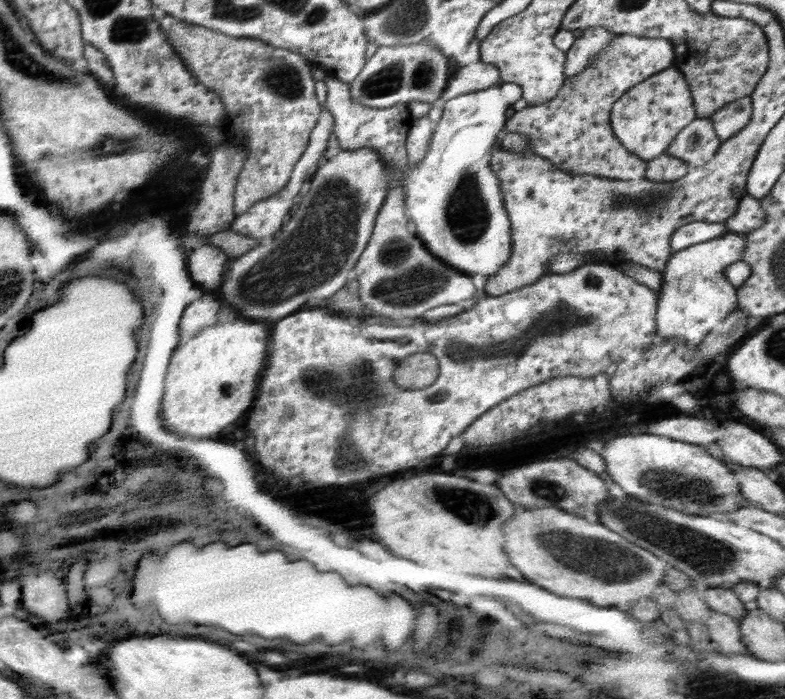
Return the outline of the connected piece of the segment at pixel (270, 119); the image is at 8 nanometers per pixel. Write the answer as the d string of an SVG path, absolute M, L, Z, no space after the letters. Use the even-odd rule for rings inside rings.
M167 15L156 23L160 23L161 29L184 59L190 74L221 98L225 105L225 116L220 125L222 130L224 132L228 129L232 132L242 130L247 133L247 138L242 143L236 144L247 150L247 161L236 181L234 193L234 212L238 216L256 202L266 200L282 190L290 178L294 165L308 146L310 133L320 116L320 104L314 96L313 64L298 51L278 48L258 39L232 37L205 26L187 23L173 15Z

